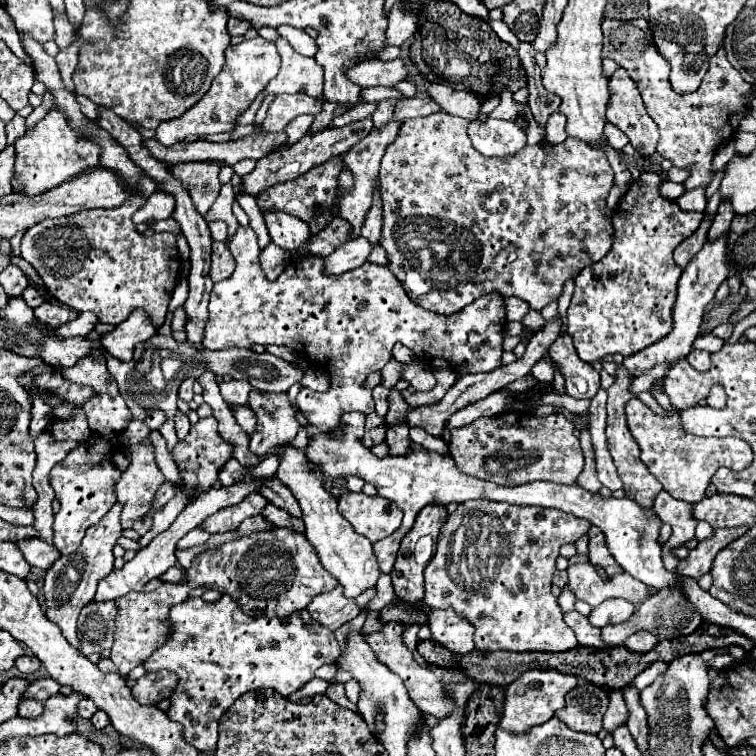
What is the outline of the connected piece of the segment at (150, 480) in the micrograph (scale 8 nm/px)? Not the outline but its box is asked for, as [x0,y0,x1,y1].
[115,444,165,530]

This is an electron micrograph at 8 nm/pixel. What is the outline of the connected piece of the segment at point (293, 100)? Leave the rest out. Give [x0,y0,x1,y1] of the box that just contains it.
[263,94,323,132]

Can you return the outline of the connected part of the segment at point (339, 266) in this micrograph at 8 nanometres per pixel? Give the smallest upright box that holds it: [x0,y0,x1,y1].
[325,236,375,274]

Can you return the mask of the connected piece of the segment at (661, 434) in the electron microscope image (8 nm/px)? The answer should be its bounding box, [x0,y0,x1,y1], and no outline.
[627,398,753,504]

